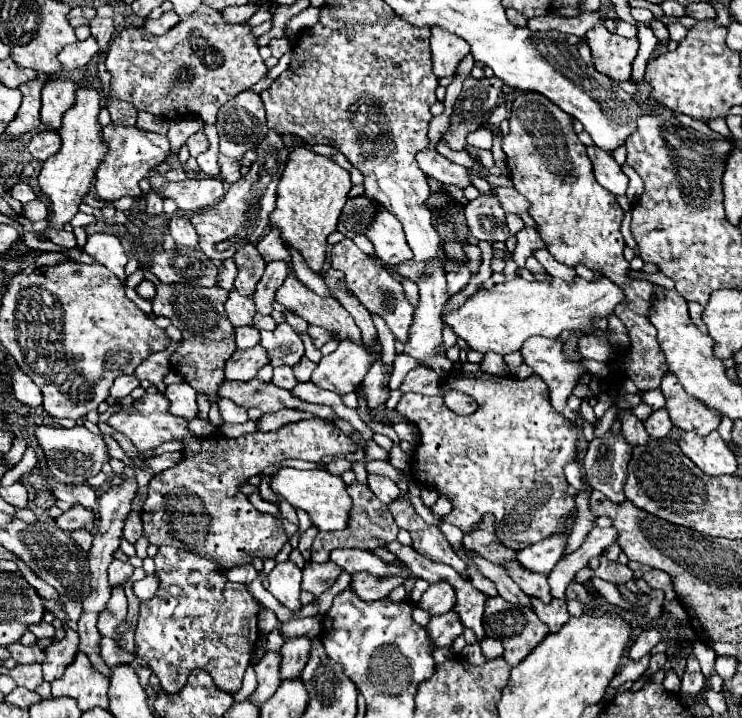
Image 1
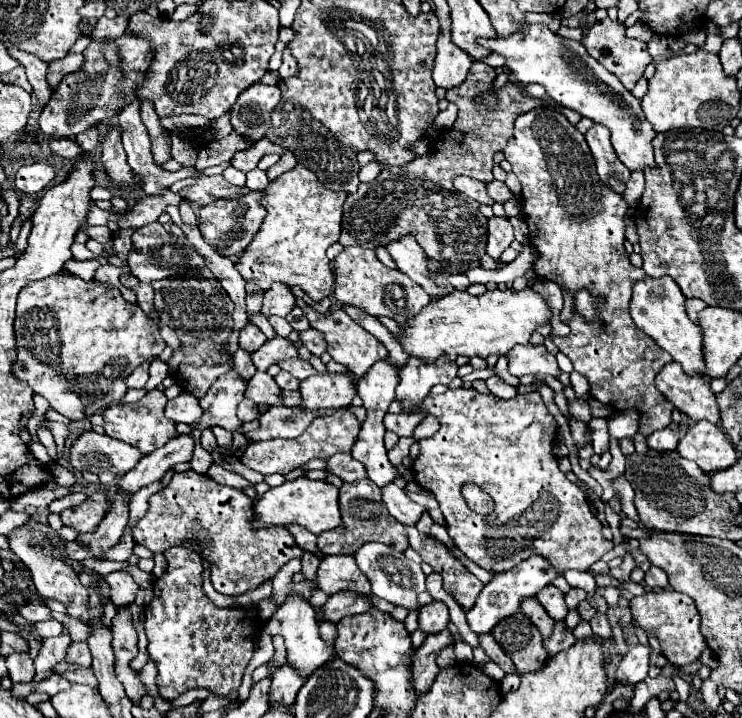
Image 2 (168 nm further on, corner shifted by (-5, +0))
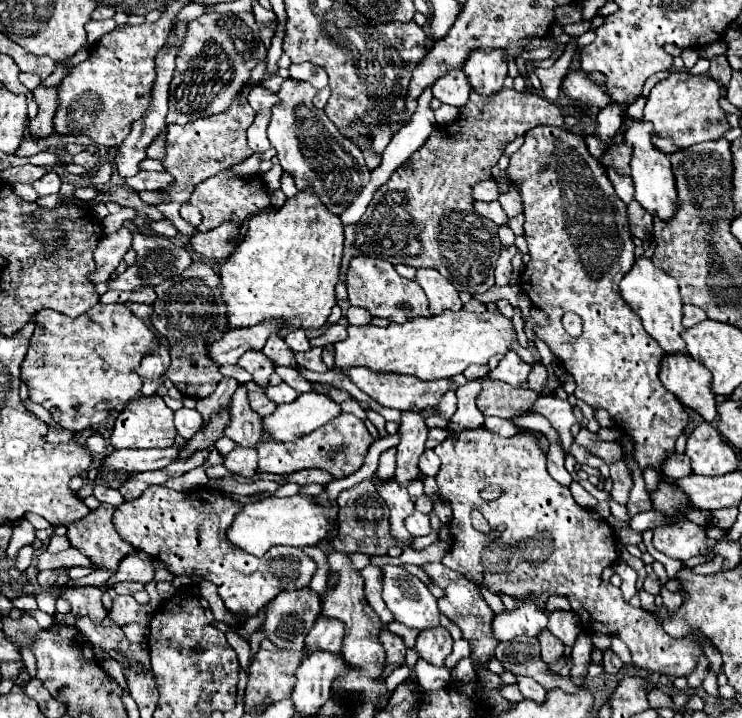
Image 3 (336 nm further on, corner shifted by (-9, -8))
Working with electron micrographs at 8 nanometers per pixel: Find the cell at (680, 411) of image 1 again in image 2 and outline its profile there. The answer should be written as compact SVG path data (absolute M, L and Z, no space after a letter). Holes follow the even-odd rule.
M670 362L656 376L656 386L690 420L708 420L712 424L720 422L720 408L710 388L710 380L690 378L678 362Z

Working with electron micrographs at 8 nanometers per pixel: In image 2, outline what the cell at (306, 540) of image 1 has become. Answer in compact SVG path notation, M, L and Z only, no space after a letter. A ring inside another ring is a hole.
M306 550L302 554L302 574L304 574L304 578L314 580L314 574L318 570L318 564L320 564L320 558L316 554L312 554L312 552Z

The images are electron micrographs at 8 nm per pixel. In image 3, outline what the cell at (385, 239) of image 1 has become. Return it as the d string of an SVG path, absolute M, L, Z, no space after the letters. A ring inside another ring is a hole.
M418 268L416 282L422 286L430 300L430 314L442 314L444 310L462 310L462 302L458 298L458 290L444 278L440 272L432 268Z

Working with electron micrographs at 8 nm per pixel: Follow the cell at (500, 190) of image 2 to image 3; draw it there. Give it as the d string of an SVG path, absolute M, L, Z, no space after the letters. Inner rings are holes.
M484 180L472 186L472 198L482 200L482 202L492 202L498 200L498 186L494 180Z

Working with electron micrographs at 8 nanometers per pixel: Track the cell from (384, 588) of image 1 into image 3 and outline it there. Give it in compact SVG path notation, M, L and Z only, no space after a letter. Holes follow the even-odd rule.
M318 618L314 628L310 630L310 634L306 636L306 652L310 650L326 650L332 654L340 652L342 646L342 624L334 622L332 618Z

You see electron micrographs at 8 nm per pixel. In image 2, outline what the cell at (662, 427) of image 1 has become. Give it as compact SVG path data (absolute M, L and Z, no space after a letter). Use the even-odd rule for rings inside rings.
M670 422L666 428L652 432L646 436L646 442L652 450L664 452L664 450L674 450L678 446L678 424Z

